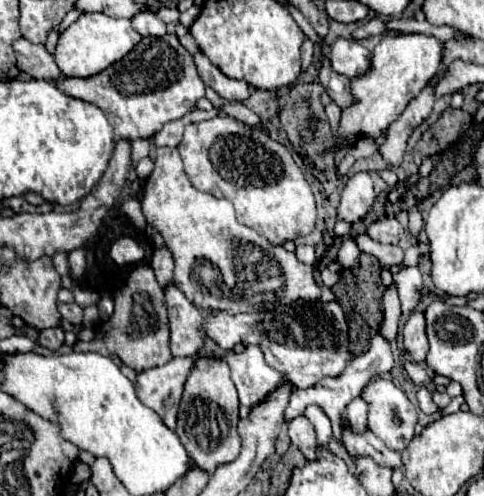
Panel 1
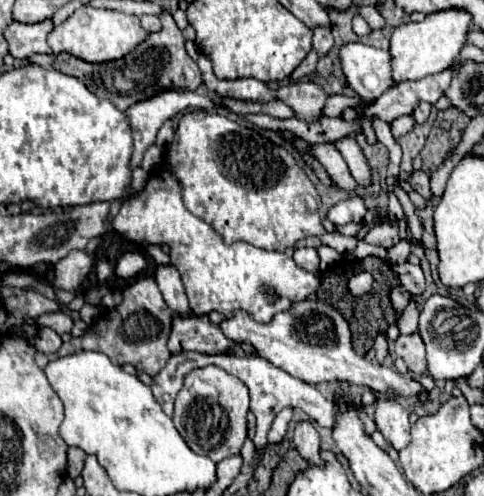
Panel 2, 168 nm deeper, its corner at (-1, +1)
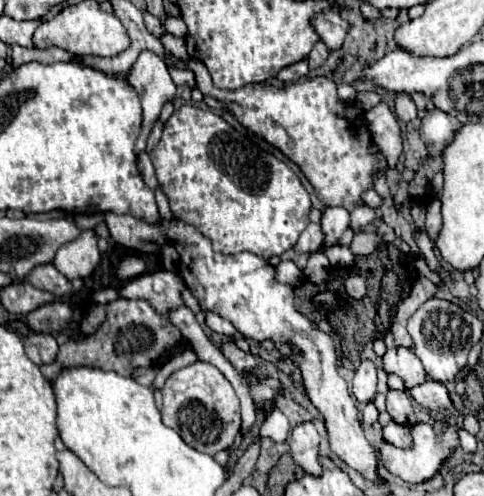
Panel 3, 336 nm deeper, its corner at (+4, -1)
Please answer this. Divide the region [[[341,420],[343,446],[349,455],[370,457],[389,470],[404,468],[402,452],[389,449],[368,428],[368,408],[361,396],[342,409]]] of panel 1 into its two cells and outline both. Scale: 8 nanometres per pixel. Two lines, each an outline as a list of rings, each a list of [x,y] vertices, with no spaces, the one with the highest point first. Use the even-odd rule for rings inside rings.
[[[360,397],[350,401],[341,412],[342,427],[355,434],[365,433],[368,429],[368,408]]]
[[[342,427],[342,438],[344,449],[351,456],[370,457],[389,470],[404,468],[402,452],[389,449],[369,428],[365,433],[355,434]]]

